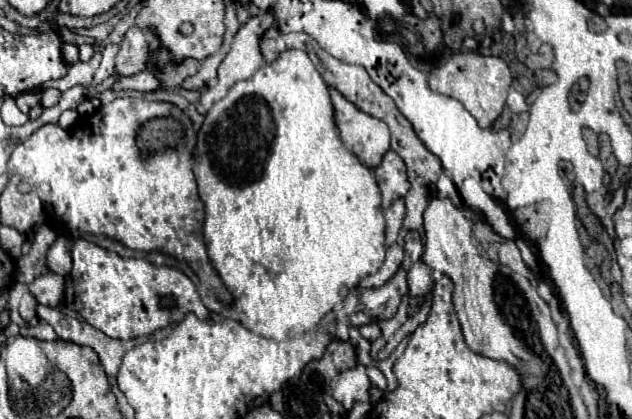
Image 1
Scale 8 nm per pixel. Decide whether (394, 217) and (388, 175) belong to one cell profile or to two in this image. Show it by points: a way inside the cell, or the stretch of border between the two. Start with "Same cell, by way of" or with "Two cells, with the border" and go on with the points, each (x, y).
Two cells, with the border (383, 211), (386, 211), (396, 200), (399, 200), (400, 198), (404, 199)

